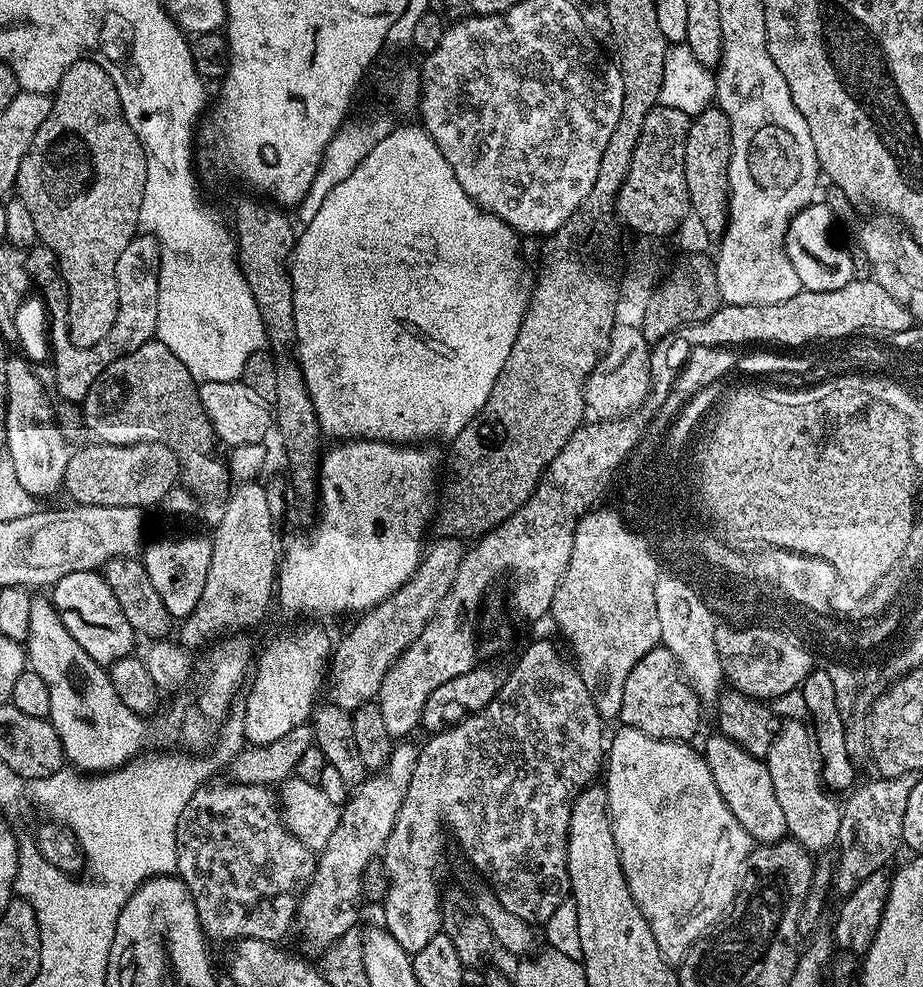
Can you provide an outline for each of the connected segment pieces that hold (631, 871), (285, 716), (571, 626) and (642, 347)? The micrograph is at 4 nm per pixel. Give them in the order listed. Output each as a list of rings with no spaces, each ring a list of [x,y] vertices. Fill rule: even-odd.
[[[620,726],[617,729],[613,736],[611,733],[610,743],[606,748],[608,815],[612,818],[614,842],[616,849],[620,852],[620,862],[630,888],[630,894],[634,898],[634,902],[638,902],[638,910],[642,910],[642,914],[654,934],[654,942],[658,942],[658,950],[665,960],[679,962],[684,959],[693,944],[701,939],[731,908],[732,902],[736,898],[736,892],[740,889],[740,879],[744,877],[744,867],[748,856],[752,853],[754,841],[751,836],[746,834],[746,830],[742,830],[738,818],[734,818],[734,814],[730,814],[730,806],[726,806],[718,786],[714,786],[714,778],[706,766],[703,755],[697,749],[695,752],[691,748],[693,746],[691,743],[678,740],[659,740],[653,736],[642,734],[642,730],[627,726]]]
[[[308,624],[278,637],[261,654],[260,661],[258,656],[254,664],[256,677],[252,680],[252,689],[246,693],[244,738],[249,745],[269,744],[282,734],[290,734],[294,726],[311,717],[314,696],[325,679],[333,647],[333,637],[328,637],[318,625]]]
[[[607,506],[589,510],[581,520],[576,521],[576,537],[570,562],[552,599],[551,619],[556,619],[557,626],[572,643],[582,682],[586,682],[586,690],[590,690],[596,708],[605,721],[615,721],[620,715],[622,690],[626,688],[630,670],[660,644],[662,622],[658,622],[658,606],[654,602],[656,576],[648,550],[636,536],[629,535],[621,528],[621,521]]]
[[[634,326],[628,332],[628,352],[613,351],[610,362],[598,366],[596,372],[584,381],[584,402],[589,413],[597,412],[605,416],[605,421],[628,418],[647,400],[651,385],[650,343],[643,337],[641,329]]]

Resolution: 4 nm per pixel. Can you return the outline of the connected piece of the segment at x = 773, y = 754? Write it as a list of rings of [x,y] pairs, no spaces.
[[[784,720],[776,729],[776,737],[768,751],[766,763],[770,770],[770,779],[774,781],[774,795],[778,797],[782,815],[786,818],[788,836],[813,854],[831,849],[839,838],[841,805],[832,801],[833,793],[824,785],[820,750],[813,729],[804,720]]]

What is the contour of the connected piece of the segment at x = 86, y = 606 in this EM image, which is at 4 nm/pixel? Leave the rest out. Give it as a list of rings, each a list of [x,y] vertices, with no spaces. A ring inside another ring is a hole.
[[[99,571],[68,573],[56,580],[52,588],[50,603],[59,614],[60,620],[70,630],[74,642],[94,658],[102,666],[121,660],[124,656],[133,655],[132,648],[138,643],[136,631],[126,622],[126,614],[122,614],[122,606],[118,606],[118,598],[114,598],[114,590],[104,580]]]

